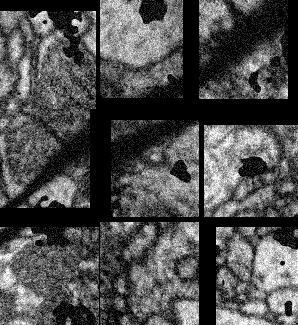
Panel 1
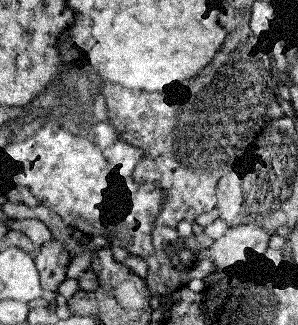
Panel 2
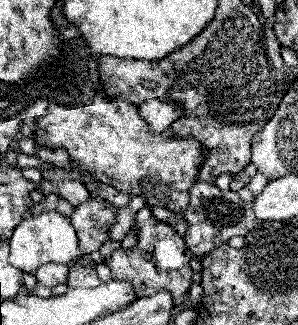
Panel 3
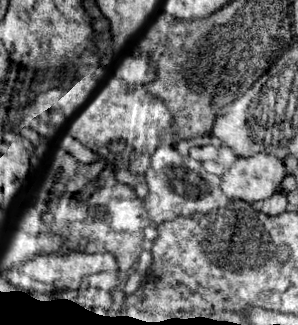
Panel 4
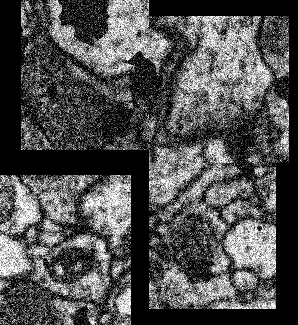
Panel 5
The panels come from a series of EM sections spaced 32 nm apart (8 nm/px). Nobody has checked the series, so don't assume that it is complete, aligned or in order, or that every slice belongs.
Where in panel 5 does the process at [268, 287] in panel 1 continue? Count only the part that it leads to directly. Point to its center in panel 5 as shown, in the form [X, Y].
[258, 245]

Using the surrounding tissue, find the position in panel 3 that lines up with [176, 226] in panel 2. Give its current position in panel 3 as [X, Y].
[213, 183]

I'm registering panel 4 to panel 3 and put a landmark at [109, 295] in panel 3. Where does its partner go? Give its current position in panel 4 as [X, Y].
[50, 243]

